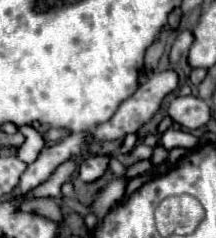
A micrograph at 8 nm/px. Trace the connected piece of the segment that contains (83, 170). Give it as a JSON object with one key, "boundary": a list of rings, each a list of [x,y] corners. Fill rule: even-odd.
{"boundary":[[[89,155],[89,157],[85,157],[79,163],[79,177],[83,181],[99,179],[105,173],[107,163],[109,163],[109,157],[105,157],[105,155]]]}

